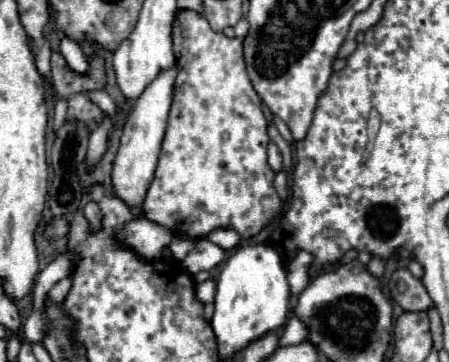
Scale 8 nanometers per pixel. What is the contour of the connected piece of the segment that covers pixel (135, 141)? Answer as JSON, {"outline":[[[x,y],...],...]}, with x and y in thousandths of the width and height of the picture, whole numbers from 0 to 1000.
{"outline":[[[394,182],[363,193],[323,243],[323,254],[296,282],[296,298],[283,315],[283,331],[278,331],[278,348],[274,348],[274,376],[269,376],[269,398],[265,398],[265,414],[261,414],[261,436],[252,448],[247,497],[252,497],[256,536],[287,564],[287,575],[301,597],[314,591],[318,541],[332,519],[332,503],[341,497],[354,409],[359,409],[359,392],[363,392],[376,304],[381,304],[381,287],[385,287],[385,243],[390,243],[394,204],[399,204]]]}

